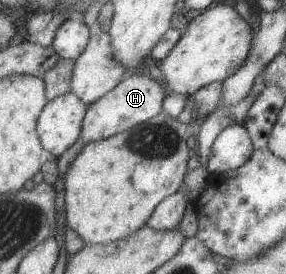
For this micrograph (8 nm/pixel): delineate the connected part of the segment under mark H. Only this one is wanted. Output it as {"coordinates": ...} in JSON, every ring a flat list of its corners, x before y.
{"coordinates":[[127,74,113,89,107,91,97,101,86,105,80,131,80,137,84,145,105,139,138,123,147,121,161,112,161,101,164,97,164,89,155,78]]}

